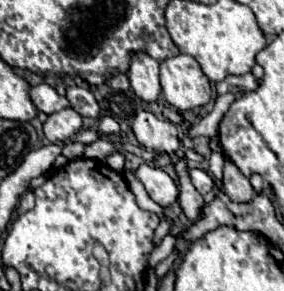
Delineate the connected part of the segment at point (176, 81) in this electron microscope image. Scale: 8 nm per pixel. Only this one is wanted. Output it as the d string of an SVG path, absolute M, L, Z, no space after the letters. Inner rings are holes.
M187 54L161 62L163 98L177 110L193 110L211 100L211 84L199 62Z

